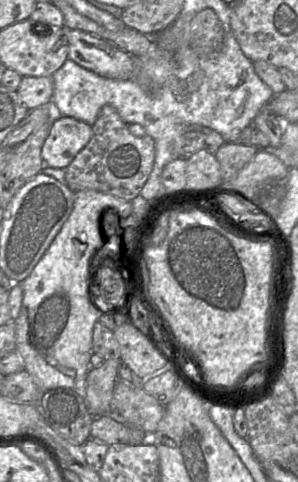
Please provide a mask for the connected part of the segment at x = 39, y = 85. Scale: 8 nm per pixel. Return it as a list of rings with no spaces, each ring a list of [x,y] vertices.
[[[24,76],[17,92],[22,104],[29,110],[52,106],[54,93],[52,76]]]

